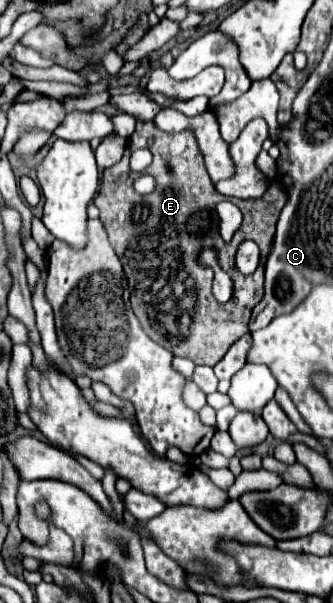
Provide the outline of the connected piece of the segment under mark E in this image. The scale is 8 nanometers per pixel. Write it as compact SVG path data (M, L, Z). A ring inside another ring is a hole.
M139 123L135 133L129 137L127 149L123 159L105 169L103 171L103 179L99 185L99 191L93 199L93 203L99 209L99 219L101 223L107 227L109 233L109 241L115 249L115 253L119 255L121 263L123 263L123 271L127 275L127 283L129 283L129 291L131 291L131 307L133 313L137 315L143 331L157 341L159 345L163 345L165 349L169 349L173 355L177 357L187 357L191 359L195 365L211 365L215 367L219 363L219 359L227 353L227 349L241 337L247 333L247 323L251 317L253 307L261 301L263 297L263 271L265 271L265 261L273 243L273 235L275 235L275 225L279 219L279 213L287 201L287 195L283 191L283 186L277 180L272 180L263 196L263 199L251 199L251 201L243 201L243 199L231 199L231 203L235 203L241 213L243 213L243 223L239 227L239 231L233 235L231 243L225 243L219 235L219 219L215 213L215 205L219 201L225 201L227 197L217 193L217 189L213 187L213 181L209 179L207 171L205 171L205 163L201 159L201 153L197 151L197 143L193 139L191 133L179 133L179 135L165 135L165 131L159 131L153 123ZM135 149L149 149L153 153L153 163L145 169L147 175L155 177L155 189L153 193L147 195L139 195L133 189L133 181L137 179L137 175L129 175L125 181L121 179L123 173L129 171L129 157ZM245 239L253 239L259 249L261 249L261 263L257 267L257 271L253 275L243 275L239 273L239 269L235 267L235 251L239 247L241 241ZM203 247L215 247L219 251L219 267L233 279L233 297L229 303L219 303L213 293L211 293L211 285L213 285L213 271L211 269L203 269L197 263L197 253ZM193 291L193 299L185 301L185 297Z

